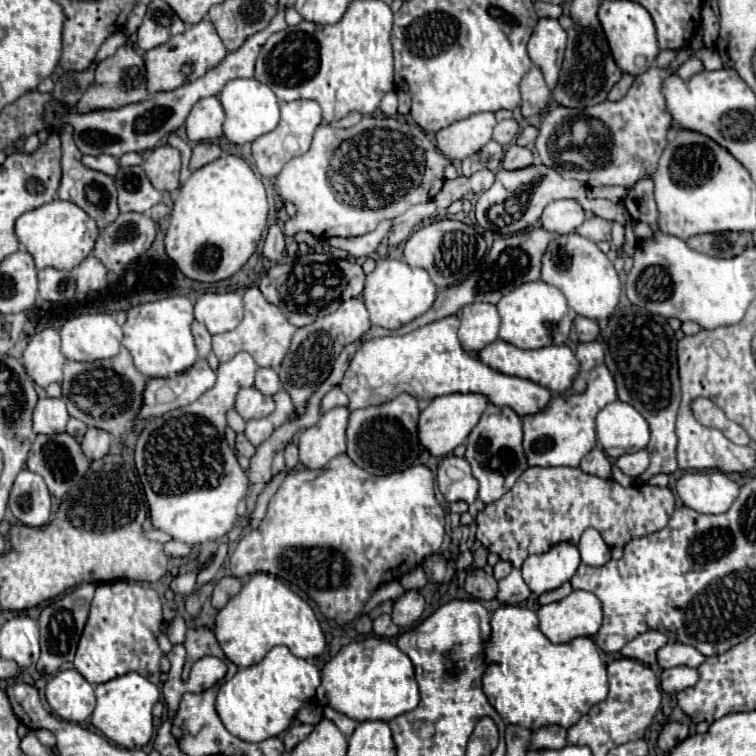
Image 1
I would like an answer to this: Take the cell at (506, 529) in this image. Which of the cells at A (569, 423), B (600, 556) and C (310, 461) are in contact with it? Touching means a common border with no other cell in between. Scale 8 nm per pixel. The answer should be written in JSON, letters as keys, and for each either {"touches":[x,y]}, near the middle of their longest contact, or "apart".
{"A":{"touches":[554,466]},"B":{"touches":[598,533]},"C":"apart"}

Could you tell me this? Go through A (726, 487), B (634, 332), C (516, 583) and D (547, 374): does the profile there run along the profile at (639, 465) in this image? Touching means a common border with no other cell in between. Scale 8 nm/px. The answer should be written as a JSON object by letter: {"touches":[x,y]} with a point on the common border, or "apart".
{"A":"apart","B":{"touches":[648,464]},"C":"apart","D":"apart"}

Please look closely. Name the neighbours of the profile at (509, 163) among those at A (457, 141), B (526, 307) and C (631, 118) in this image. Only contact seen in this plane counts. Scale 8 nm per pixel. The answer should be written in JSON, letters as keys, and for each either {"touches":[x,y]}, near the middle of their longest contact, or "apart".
{"A":"apart","B":"apart","C":{"touches":[534,154]}}

